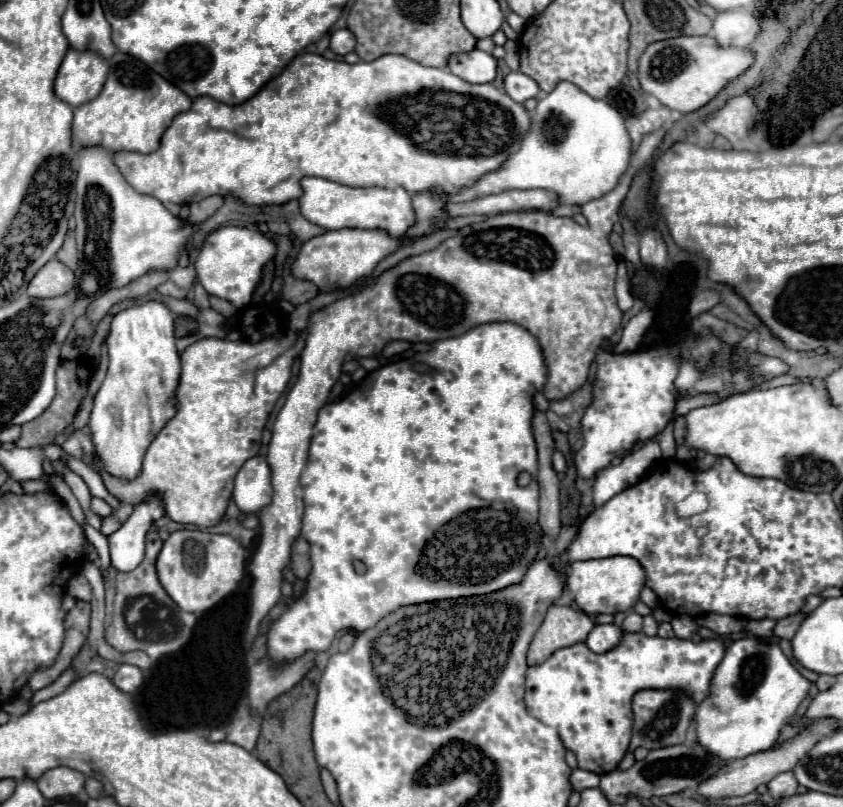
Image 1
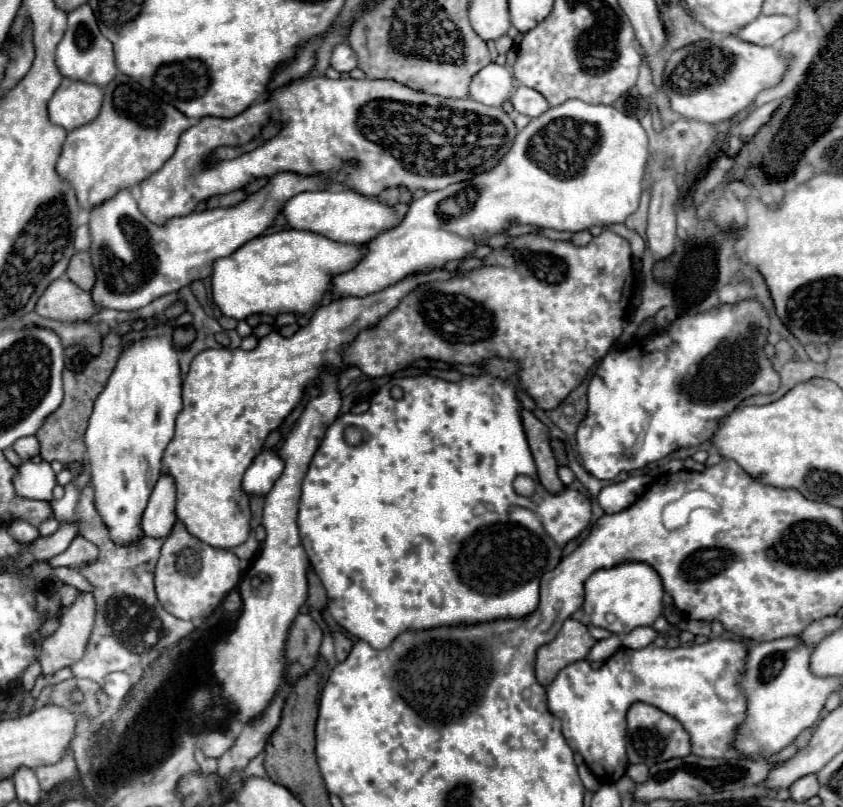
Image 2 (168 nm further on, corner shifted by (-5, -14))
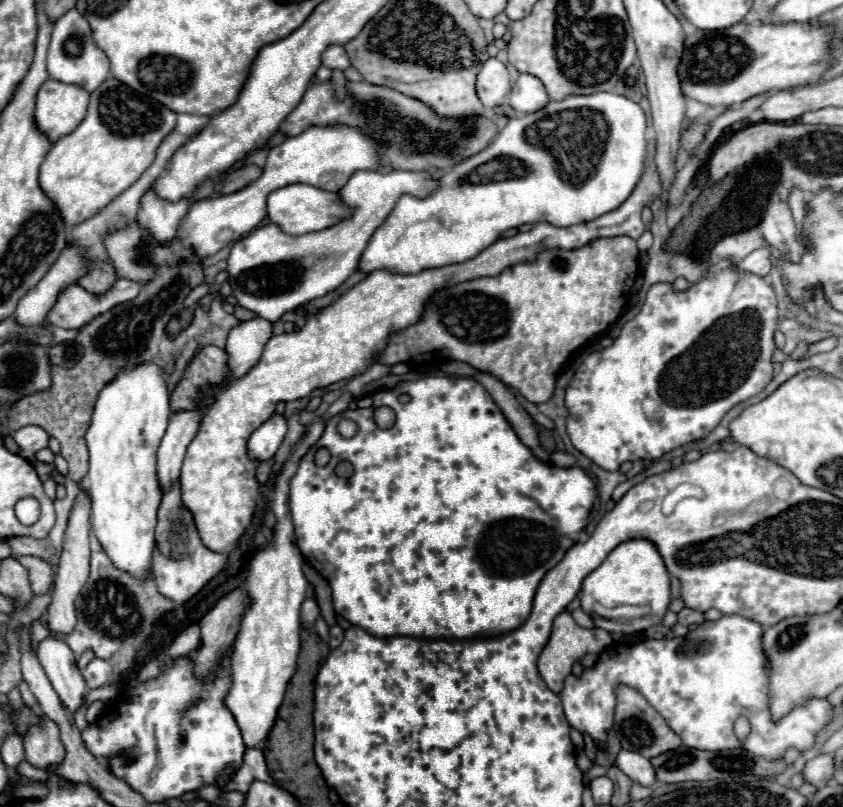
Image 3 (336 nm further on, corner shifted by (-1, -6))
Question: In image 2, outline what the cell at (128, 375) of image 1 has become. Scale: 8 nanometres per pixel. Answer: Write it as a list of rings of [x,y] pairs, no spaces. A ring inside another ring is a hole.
[[[143,338],[133,342],[119,358],[107,386],[99,394],[89,418],[85,444],[91,468],[91,486],[95,490],[95,508],[109,528],[115,544],[137,544],[143,538],[141,516],[155,482],[161,476],[161,458],[175,432],[175,418],[181,412],[181,372],[175,348],[165,338]]]

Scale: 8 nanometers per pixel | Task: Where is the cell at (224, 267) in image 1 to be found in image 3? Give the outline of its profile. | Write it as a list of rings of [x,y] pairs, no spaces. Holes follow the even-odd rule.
[[[355,172],[351,180],[339,190],[341,199],[353,208],[353,216],[349,220],[303,236],[291,236],[277,224],[265,224],[253,230],[233,244],[227,258],[229,284],[233,288],[237,304],[269,322],[277,322],[285,312],[297,310],[313,298],[333,292],[357,270],[361,252],[365,250],[373,232],[391,214],[397,200],[405,192],[419,198],[431,194],[427,190],[427,178],[429,188],[435,188],[437,182],[431,180],[429,172]]]

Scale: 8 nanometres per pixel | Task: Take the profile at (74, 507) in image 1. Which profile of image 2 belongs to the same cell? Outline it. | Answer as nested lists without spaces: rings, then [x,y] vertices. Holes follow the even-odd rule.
[[[77,536],[63,554],[59,554],[59,556],[55,556],[55,558],[49,560],[49,566],[51,568],[57,568],[57,566],[71,566],[73,568],[77,564],[75,568],[79,568],[85,562],[95,560],[97,554],[99,554],[97,546],[93,546],[89,540],[83,540],[81,536]]]

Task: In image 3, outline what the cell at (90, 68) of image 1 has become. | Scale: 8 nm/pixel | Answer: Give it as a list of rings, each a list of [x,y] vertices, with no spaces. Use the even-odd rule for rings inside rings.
[[[47,80],[37,92],[35,122],[37,128],[57,140],[75,130],[85,118],[91,94],[75,84],[63,84],[59,80]]]

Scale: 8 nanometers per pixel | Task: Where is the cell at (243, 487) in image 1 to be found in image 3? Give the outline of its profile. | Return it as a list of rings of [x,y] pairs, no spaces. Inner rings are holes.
[[[273,414],[267,422],[263,422],[251,434],[249,444],[247,444],[249,458],[257,460],[257,462],[271,460],[275,456],[275,452],[279,450],[285,434],[287,434],[287,422],[285,422],[285,418]]]

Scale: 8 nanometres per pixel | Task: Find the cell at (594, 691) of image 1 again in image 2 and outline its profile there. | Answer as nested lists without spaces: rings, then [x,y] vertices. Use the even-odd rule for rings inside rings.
[[[709,638],[705,644],[693,644],[693,646],[679,646],[679,648],[659,648],[655,644],[649,644],[641,650],[629,650],[629,648],[621,648],[617,650],[601,668],[593,670],[589,666],[587,660],[579,660],[567,668],[563,668],[557,678],[553,680],[551,686],[547,686],[547,704],[549,710],[561,720],[563,724],[563,736],[569,740],[569,744],[579,750],[585,758],[585,762],[591,766],[591,772],[601,780],[601,782],[617,782],[625,770],[627,770],[627,752],[625,752],[625,714],[627,708],[633,702],[645,702],[651,704],[663,712],[667,712],[669,716],[675,716],[675,720],[679,720],[683,724],[683,728],[687,728],[689,738],[691,738],[691,752],[695,756],[711,756],[711,758],[739,758],[739,752],[735,752],[735,748],[731,748],[731,740],[735,740],[735,732],[739,728],[739,724],[743,724],[745,716],[747,716],[747,698],[743,696],[743,688],[739,688],[739,672],[743,672],[743,660],[747,660],[747,652],[749,652],[751,640],[749,638],[741,638],[741,640],[733,640],[733,638]]]

